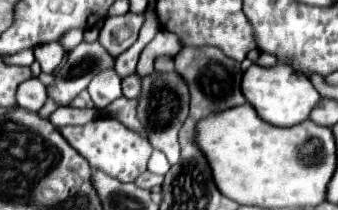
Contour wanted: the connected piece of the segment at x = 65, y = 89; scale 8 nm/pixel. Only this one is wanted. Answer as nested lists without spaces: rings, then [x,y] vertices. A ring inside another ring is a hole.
[[[80,43],[68,55],[68,61],[54,71],[54,85],[46,87],[48,97],[58,107],[68,107],[72,99],[88,87],[96,71],[112,67],[114,57],[100,43]]]

